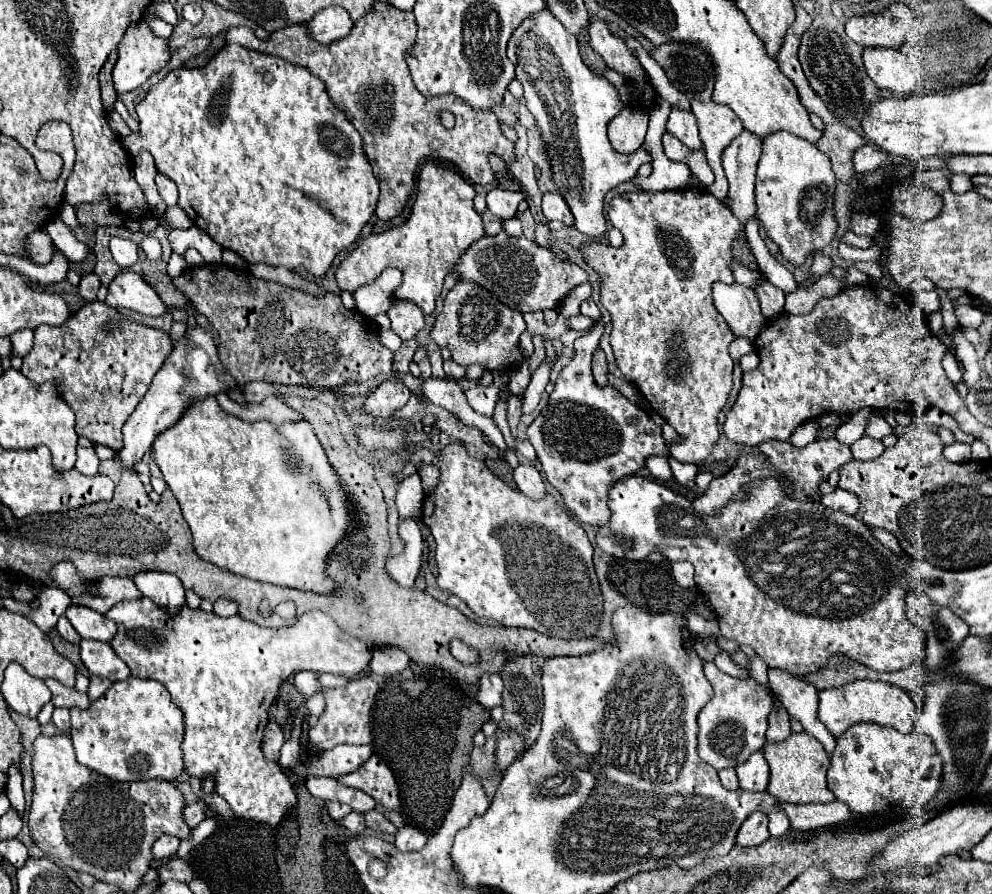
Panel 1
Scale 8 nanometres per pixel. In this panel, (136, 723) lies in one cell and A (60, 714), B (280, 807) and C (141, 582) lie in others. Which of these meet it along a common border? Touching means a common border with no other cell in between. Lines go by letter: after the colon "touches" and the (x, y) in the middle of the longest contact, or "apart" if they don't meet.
A: touches (70, 721)
B: touches (176, 705)
C: apart

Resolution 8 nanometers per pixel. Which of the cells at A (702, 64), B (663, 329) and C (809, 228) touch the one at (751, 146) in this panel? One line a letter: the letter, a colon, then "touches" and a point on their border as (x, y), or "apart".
A: touches (722, 162)
B: touches (735, 215)
C: touches (755, 177)

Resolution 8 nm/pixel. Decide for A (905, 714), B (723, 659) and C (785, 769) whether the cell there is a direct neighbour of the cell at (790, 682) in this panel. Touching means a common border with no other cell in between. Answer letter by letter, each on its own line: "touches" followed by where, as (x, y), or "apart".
A: touches (820, 720)
B: apart
C: touches (817, 740)

